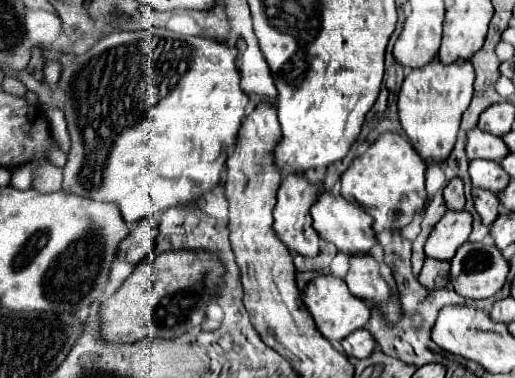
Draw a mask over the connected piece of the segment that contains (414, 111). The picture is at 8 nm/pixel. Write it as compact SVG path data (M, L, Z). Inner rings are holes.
M432 62L420 70L412 70L406 76L398 94L398 118L404 134L410 138L420 158L440 164L450 156L462 114L472 100L472 82L474 74L470 62L456 62L452 66L440 66L438 62Z

